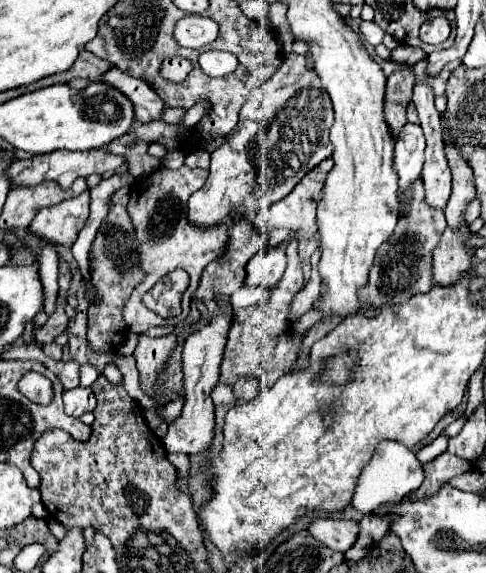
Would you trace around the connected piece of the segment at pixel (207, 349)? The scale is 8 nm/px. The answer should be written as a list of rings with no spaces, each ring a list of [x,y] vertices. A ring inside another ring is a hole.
[[[220,296],[218,302],[218,312],[212,318],[210,324],[206,324],[204,328],[200,328],[198,332],[190,334],[184,342],[184,350],[182,350],[182,372],[184,372],[184,408],[182,414],[176,422],[170,424],[164,442],[166,452],[182,452],[182,454],[198,454],[208,450],[210,440],[214,436],[214,404],[210,398],[212,388],[218,382],[220,376],[220,362],[222,362],[222,354],[224,354],[224,344],[228,338],[228,330],[232,324],[232,310],[230,306],[230,296]]]

